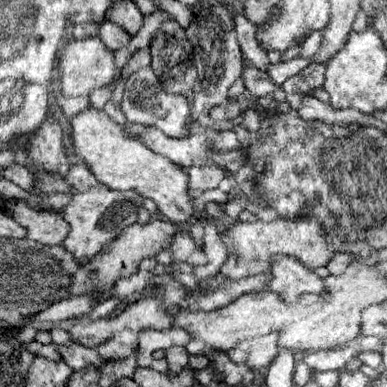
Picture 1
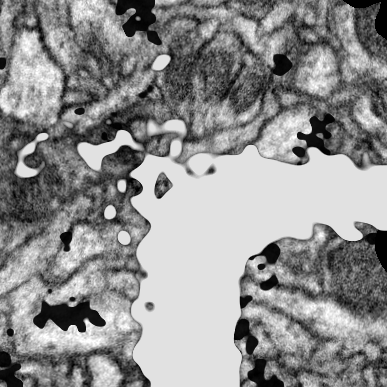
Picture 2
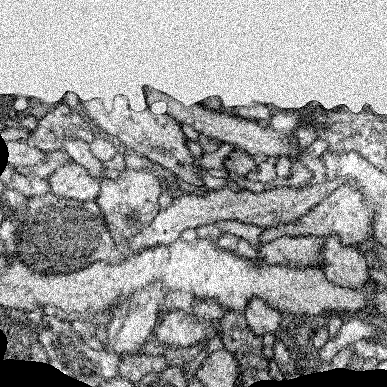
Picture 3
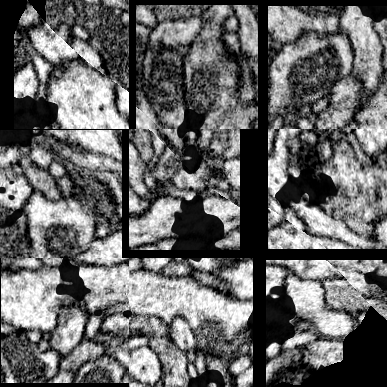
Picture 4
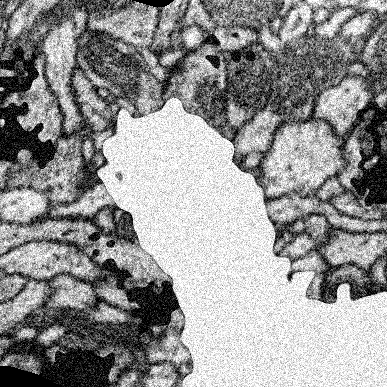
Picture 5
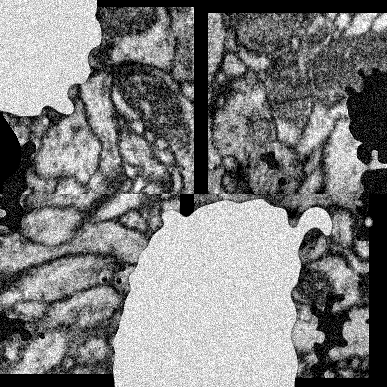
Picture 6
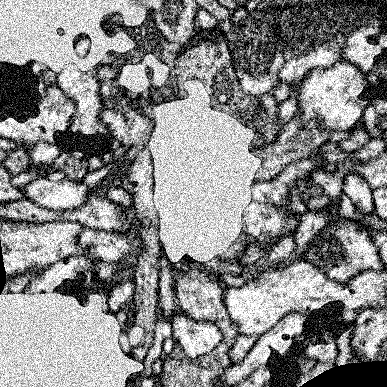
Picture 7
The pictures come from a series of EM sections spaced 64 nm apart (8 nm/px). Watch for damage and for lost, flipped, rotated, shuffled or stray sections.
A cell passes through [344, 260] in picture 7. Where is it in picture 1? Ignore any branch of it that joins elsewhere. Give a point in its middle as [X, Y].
[99, 215]

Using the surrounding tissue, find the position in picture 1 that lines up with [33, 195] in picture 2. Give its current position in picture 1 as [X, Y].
[359, 183]

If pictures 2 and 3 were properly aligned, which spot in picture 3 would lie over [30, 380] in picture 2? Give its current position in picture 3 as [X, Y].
[360, 342]

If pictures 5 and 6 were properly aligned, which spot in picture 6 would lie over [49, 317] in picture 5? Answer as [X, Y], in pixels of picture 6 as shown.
[98, 338]

